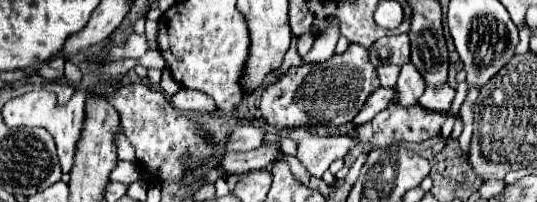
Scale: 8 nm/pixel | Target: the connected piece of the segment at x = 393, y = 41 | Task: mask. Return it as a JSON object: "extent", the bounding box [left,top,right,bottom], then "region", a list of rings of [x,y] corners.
{"extent":[374,34,410,66],"region":[[[400,34],[400,36],[384,36],[384,38],[376,40],[374,46],[376,48],[390,46],[392,54],[388,58],[388,64],[402,66],[402,64],[408,64],[410,62],[410,42],[408,42],[408,36],[406,34]]]}

